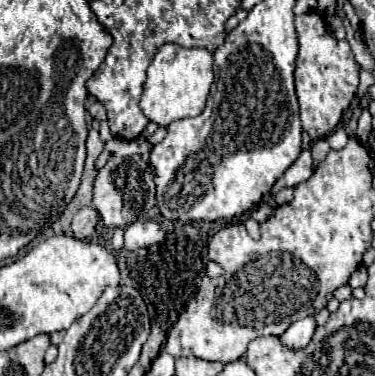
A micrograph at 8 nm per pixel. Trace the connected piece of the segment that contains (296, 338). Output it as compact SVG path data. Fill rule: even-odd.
M307 317L307 319L295 321L279 339L287 349L299 351L299 349L307 347L307 343L313 337L313 331L315 331L315 321L313 321L313 317Z

